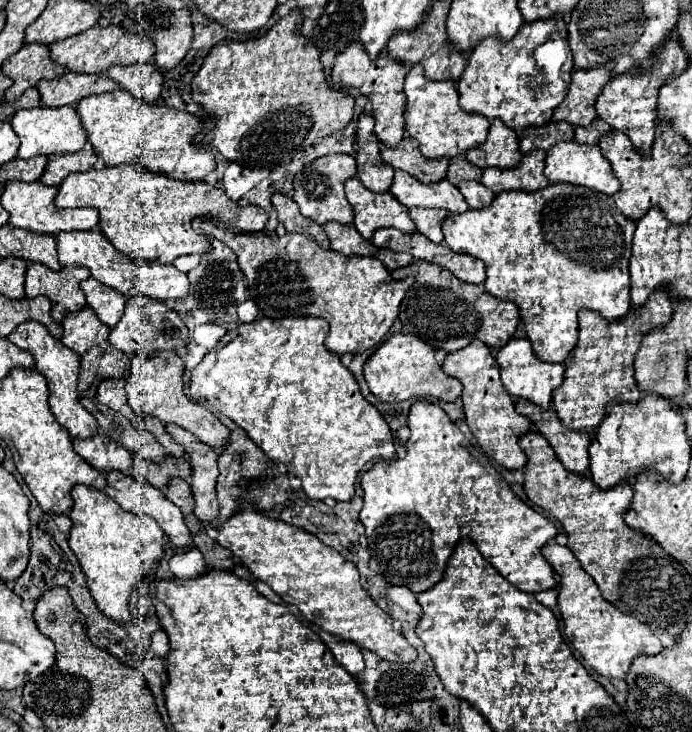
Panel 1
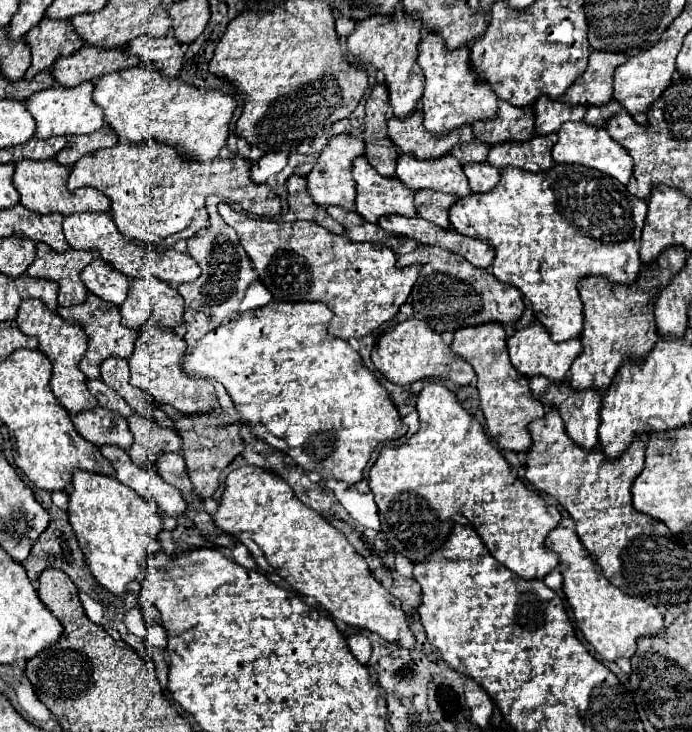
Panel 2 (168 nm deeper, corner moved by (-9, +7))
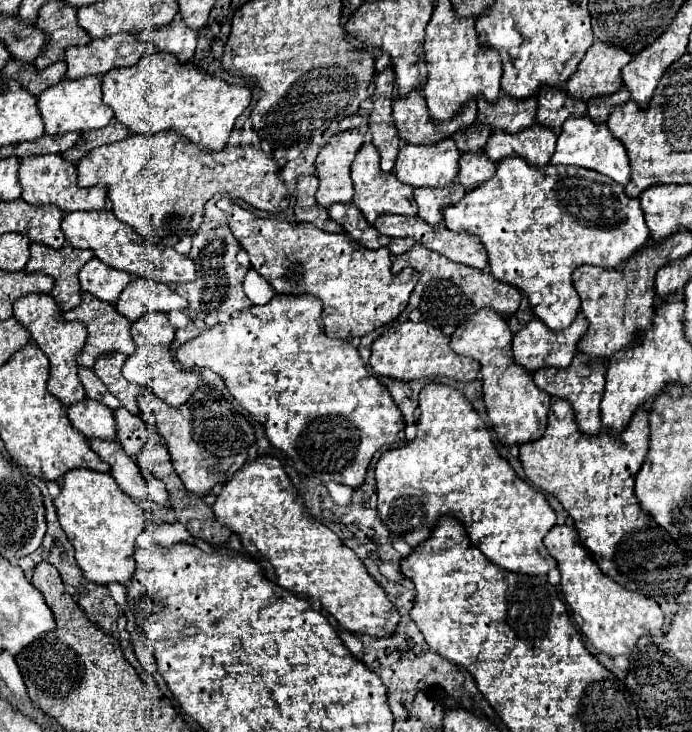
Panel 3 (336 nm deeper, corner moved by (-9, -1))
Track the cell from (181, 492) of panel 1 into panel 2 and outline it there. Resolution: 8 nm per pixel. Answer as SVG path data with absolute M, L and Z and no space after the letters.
M164 453L158 457L156 461L156 473L166 481L176 485L178 489L182 489L184 495L190 495L190 481L186 475L186 467L184 467L184 459L178 453Z

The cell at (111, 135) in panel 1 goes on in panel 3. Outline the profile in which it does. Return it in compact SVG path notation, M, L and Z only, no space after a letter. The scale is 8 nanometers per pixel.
M150 49L140 63L134 67L124 69L110 69L102 77L102 101L114 111L114 117L118 123L122 123L128 133L160 133L160 131L174 131L186 139L190 139L194 145L202 147L202 151L218 153L226 147L228 137L232 133L234 121L242 111L250 105L250 91L240 85L228 85L226 81L206 75L198 71L194 65L182 65L174 59L174 55L168 55L164 51Z

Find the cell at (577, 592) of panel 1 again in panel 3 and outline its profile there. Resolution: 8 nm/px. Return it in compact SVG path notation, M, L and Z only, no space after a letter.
M554 525L552 531L544 537L544 545L548 553L558 561L558 569L562 575L562 593L572 609L572 617L578 629L600 653L608 657L630 655L638 637L662 631L664 613L660 605L644 595L626 591L610 577L606 577L592 559L592 555L580 543L576 529L566 525Z

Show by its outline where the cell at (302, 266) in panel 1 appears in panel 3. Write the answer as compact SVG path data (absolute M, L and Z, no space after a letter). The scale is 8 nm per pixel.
M222 197L218 205L228 213L228 227L250 255L252 267L278 295L314 295L322 301L324 333L330 339L364 337L392 323L406 307L414 291L414 279L402 279L390 271L392 255L382 249L366 249L346 233L320 231L310 223L268 221Z

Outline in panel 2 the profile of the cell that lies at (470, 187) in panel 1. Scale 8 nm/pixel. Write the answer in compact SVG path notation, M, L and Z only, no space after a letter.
M464 163L464 173L474 193L490 191L500 181L500 171L488 163Z

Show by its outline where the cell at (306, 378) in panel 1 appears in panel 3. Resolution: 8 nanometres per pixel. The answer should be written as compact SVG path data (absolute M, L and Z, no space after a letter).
M274 295L266 305L260 305L260 307L252 307L250 311L244 311L242 315L238 315L236 319L230 319L226 323L218 323L210 329L206 329L202 335L198 335L196 339L188 341L186 345L182 345L178 351L176 351L176 359L182 363L182 367L186 371L200 371L200 369L210 369L214 373L218 373L224 383L226 383L226 389L228 393L264 427L266 431L266 437L270 441L272 447L276 449L282 449L296 465L298 473L308 477L308 479L314 479L318 483L330 483L330 481L336 481L336 483L342 483L342 485L348 485L352 489L360 487L364 483L364 475L366 475L366 469L372 461L372 455L386 447L386 445L392 445L392 443L402 443L404 441L404 419L402 419L402 413L400 409L396 407L396 403L392 401L390 393L386 391L386 387L374 377L368 373L366 365L362 363L360 355L358 355L358 349L354 349L350 345L350 341L340 341L340 339L328 339L326 333L324 333L324 327L322 327L322 301L312 297L312 295L300 295L300 297L284 297L284 295Z

